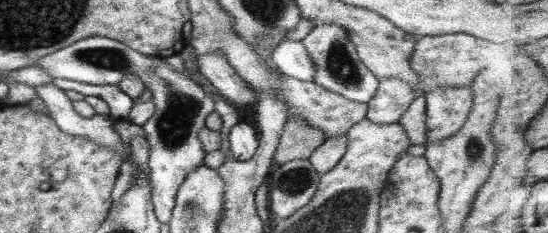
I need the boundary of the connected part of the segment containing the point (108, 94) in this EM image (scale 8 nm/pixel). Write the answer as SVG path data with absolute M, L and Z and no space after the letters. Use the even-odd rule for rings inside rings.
M53 78L50 84L64 90L74 90L85 96L98 96L102 98L110 108L109 116L114 120L126 120L131 108L135 105L135 99L124 94L120 87L108 84L86 84L65 78Z

